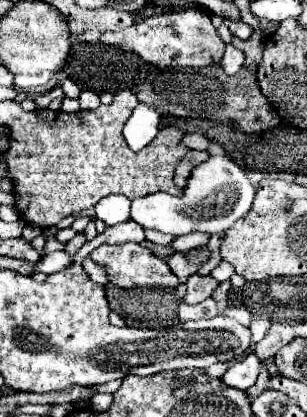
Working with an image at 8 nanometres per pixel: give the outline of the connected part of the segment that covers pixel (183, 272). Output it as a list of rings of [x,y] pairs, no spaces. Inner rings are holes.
[[[188,251],[186,253],[174,253],[172,257],[168,257],[168,265],[170,265],[172,273],[180,279],[180,283],[186,283],[186,279],[200,269],[200,265],[188,263]]]

